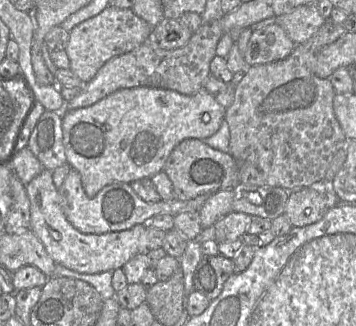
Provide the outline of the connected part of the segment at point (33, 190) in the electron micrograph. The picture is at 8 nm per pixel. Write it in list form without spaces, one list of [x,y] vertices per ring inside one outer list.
[[[43,171],[26,186],[30,201],[30,230],[40,239],[55,263],[79,273],[95,274],[113,271],[139,253],[139,239],[145,224],[130,229],[103,234],[85,234],[78,231],[66,218],[59,203],[58,189],[52,179],[52,171]]]

